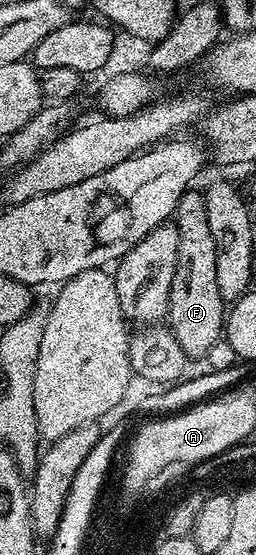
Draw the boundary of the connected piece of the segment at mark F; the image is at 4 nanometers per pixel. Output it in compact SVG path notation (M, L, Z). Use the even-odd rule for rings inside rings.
M191 189L180 197L172 216L178 230L176 273L172 273L172 293L168 297L168 328L188 357L205 357L208 349L224 335L224 304L220 285L216 285L216 241L208 226L206 197L201 190Z

